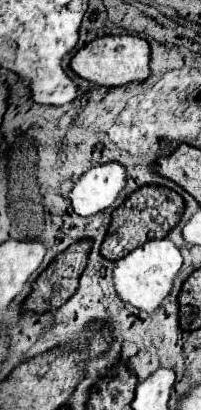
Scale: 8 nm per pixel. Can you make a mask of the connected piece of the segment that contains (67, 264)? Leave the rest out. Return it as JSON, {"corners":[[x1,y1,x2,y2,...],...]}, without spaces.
{"corners":[[82,239,62,251,36,279,32,293,24,301,30,311,54,311,62,307,76,291,82,271,88,265,88,255,92,249,92,239]]}

